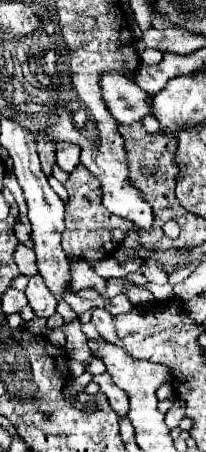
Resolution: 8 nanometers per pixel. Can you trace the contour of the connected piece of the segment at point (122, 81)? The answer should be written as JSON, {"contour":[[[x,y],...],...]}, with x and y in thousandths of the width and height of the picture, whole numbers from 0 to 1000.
{"contour":[[[505,159],[485,168],[485,195],[524,248],[583,274],[680,270],[728,248],[709,204],[583,159]]]}

